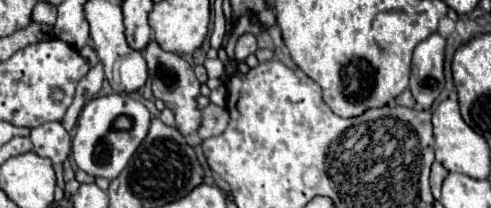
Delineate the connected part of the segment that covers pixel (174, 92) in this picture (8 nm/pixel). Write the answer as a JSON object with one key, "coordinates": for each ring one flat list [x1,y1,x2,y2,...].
{"coordinates":[[151,41,145,49,143,49,143,57,149,65,149,79,153,85,153,95,157,99,161,99,165,103,165,107,169,107,175,113,175,121,177,121,177,129,181,133,195,133,199,123,201,123,201,111,197,109,195,99,199,97,199,81,193,73,193,67,177,53,169,53,163,51,159,47,159,43]]}

